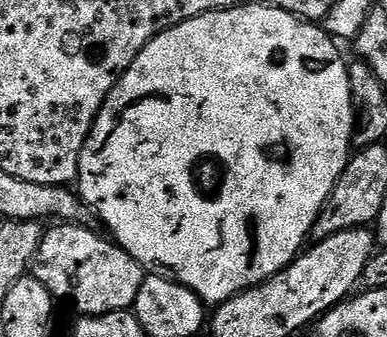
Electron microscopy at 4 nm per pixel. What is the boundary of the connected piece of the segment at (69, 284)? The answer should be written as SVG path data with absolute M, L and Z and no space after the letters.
M56 224L56 226L45 233L42 244L36 253L36 261L30 267L31 277L36 278L42 284L46 284L46 288L61 303L69 302L70 305L76 306L77 315L87 316L90 314L109 314L110 312L118 312L119 310L131 311L136 305L136 297L138 296L138 288L142 288L146 271L140 265L138 260L134 260L134 256L130 256L127 252L116 245L115 242L104 238L94 231L88 230L84 224Z

